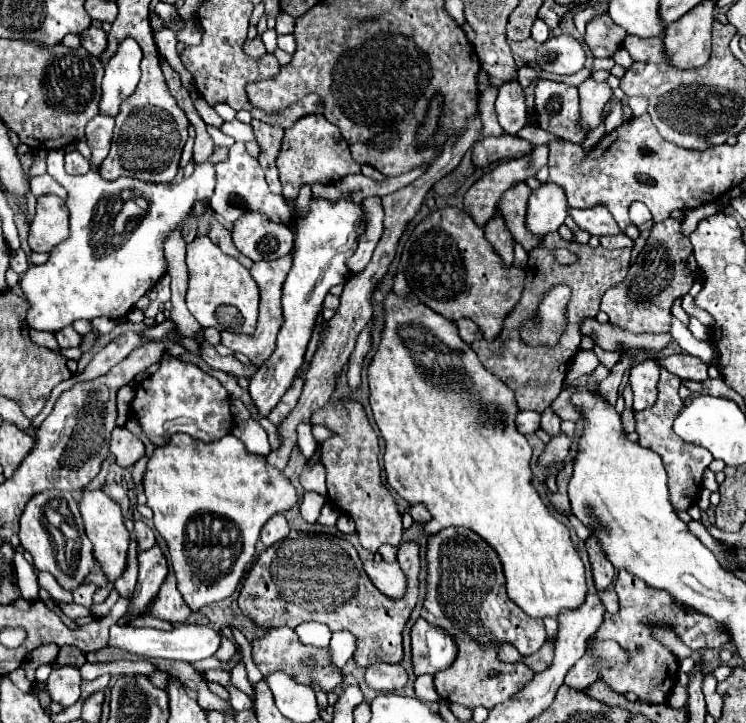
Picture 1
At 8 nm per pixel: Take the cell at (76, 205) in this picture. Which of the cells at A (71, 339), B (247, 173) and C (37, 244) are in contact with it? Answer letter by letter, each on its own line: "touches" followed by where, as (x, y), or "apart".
A: touches (62, 328)
B: touches (215, 173)
C: touches (68, 225)

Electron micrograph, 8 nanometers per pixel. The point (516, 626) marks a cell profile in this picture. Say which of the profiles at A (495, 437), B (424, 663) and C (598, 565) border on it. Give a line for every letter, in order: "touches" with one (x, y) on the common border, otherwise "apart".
A: touches (500, 562)
B: touches (450, 634)
C: apart

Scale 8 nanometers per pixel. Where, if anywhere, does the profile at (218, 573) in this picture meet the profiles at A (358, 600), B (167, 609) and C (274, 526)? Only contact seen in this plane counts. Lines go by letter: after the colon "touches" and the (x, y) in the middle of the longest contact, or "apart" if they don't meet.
A: touches (251, 566)
B: touches (180, 592)
C: touches (264, 524)

